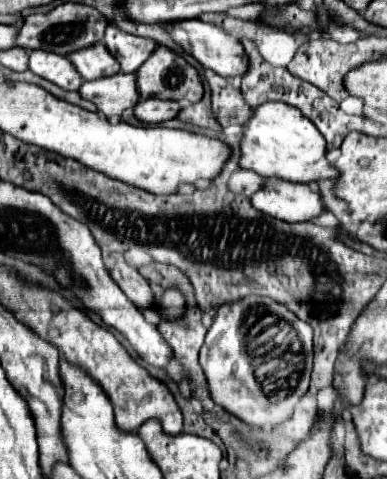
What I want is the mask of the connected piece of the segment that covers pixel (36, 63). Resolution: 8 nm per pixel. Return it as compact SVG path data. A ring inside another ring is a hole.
M32 51L30 71L66 91L78 91L82 85L82 77L74 69L74 65L62 55L50 55L50 51Z

